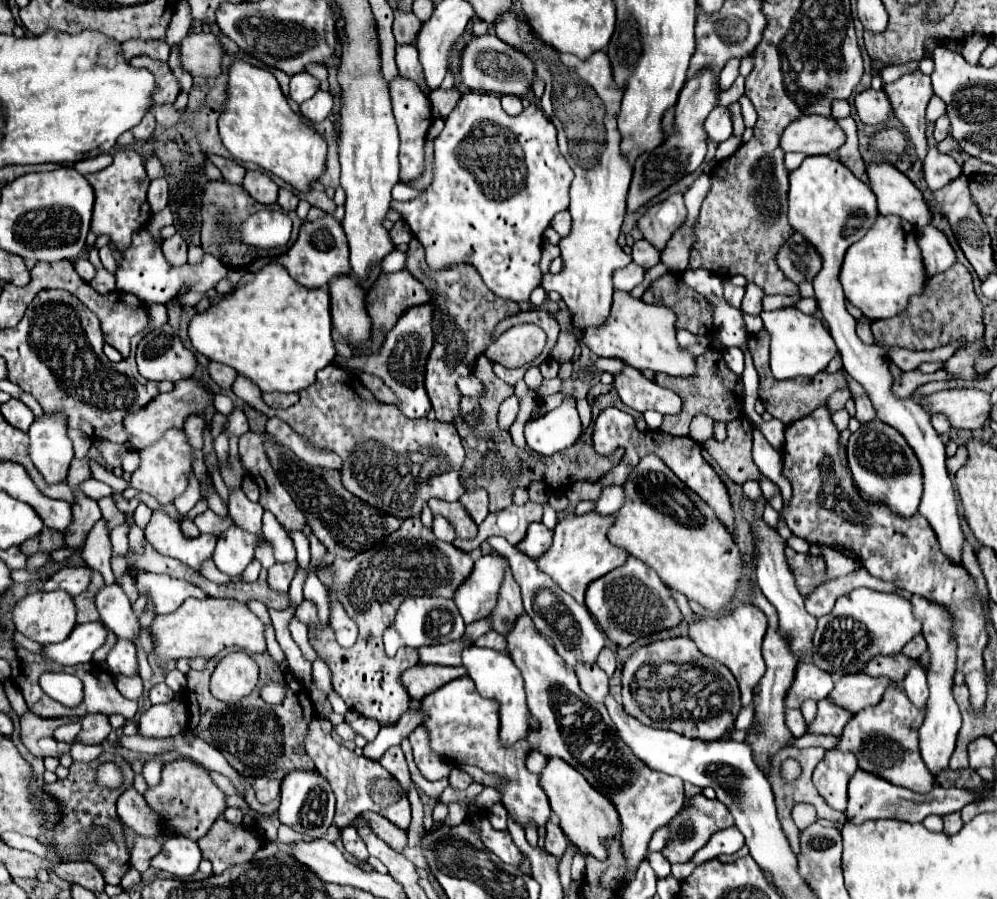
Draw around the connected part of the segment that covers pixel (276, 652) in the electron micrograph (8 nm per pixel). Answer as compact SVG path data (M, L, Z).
M266 625L264 635L266 635L266 643L268 643L268 653L280 663L280 661L284 659L284 653L282 653L282 649L280 649L276 637L274 637L274 627L272 627L272 625Z

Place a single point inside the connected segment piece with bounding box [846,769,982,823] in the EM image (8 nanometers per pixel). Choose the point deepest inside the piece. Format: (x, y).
(869, 797)

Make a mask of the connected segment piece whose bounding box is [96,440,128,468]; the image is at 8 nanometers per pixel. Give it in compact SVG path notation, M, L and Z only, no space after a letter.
M101 440L97 443L97 448L105 459L106 463L112 467L120 467L120 460L117 458L118 451L127 451L125 444L115 444L108 440Z

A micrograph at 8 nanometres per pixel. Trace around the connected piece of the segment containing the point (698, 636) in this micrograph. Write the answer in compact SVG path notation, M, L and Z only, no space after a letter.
M740 605L736 607L732 613L726 615L704 615L698 617L690 627L688 627L688 637L696 643L696 647L720 661L722 665L726 665L732 675L738 681L740 687L740 695L742 695L742 707L748 707L752 703L752 695L754 695L754 687L758 685L758 681L764 675L764 659L762 659L762 639L766 635L766 627L768 621L764 617L764 613L760 609L756 609L754 605Z

